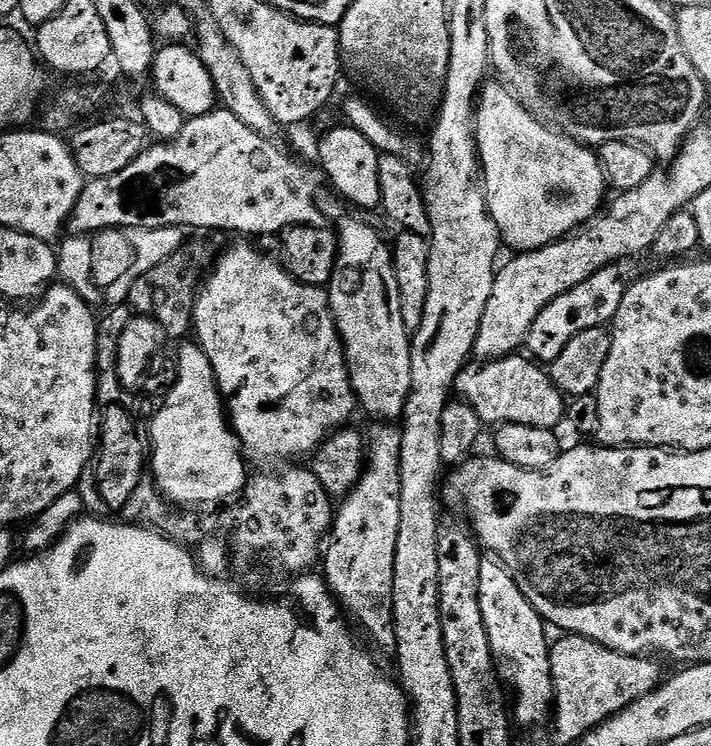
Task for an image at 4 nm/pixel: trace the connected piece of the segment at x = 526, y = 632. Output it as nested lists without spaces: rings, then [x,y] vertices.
[[[491,554],[485,555],[480,561],[478,606],[482,606],[482,622],[486,626],[486,638],[490,642],[495,671],[516,695],[515,723],[520,723],[524,728],[536,728],[547,720],[549,723],[554,716],[556,695],[550,666],[550,639],[544,633],[546,622],[538,610],[530,606],[509,568]]]

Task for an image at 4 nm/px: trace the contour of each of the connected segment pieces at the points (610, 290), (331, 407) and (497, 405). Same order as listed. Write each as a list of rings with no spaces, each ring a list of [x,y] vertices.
[[[616,266],[598,270],[590,278],[586,278],[586,282],[574,286],[566,294],[551,300],[540,311],[538,318],[534,318],[534,322],[528,330],[527,355],[540,362],[550,362],[554,358],[558,358],[558,354],[562,354],[562,350],[566,350],[566,342],[570,342],[570,338],[574,338],[574,334],[578,334],[582,330],[611,325],[613,318],[622,306],[626,287],[626,280],[620,277],[620,270]]]
[[[240,242],[233,248],[228,248],[220,256],[216,269],[207,273],[198,295],[195,297],[195,304],[192,308],[192,328],[194,329],[195,343],[210,358],[210,366],[216,375],[216,384],[220,387],[220,395],[224,397],[226,415],[231,423],[236,439],[240,447],[249,457],[256,460],[280,460],[276,462],[288,462],[291,456],[304,456],[315,453],[316,449],[324,443],[326,437],[333,430],[347,425],[352,416],[352,411],[357,411],[358,401],[355,392],[352,391],[348,363],[344,357],[344,344],[340,341],[340,332],[336,328],[336,319],[332,308],[328,305],[328,293],[323,287],[315,284],[299,284],[283,263],[271,260],[263,256],[256,248],[251,248],[251,243]]]
[[[524,354],[503,356],[497,360],[469,362],[458,374],[454,392],[457,397],[464,399],[472,407],[485,425],[521,424],[556,430],[559,429],[559,424],[563,425],[566,420],[566,397],[558,390],[558,386],[554,386],[551,375],[545,369],[543,372],[539,367],[543,368],[535,359]]]

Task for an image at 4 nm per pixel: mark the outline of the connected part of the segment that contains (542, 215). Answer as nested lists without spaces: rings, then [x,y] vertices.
[[[485,83],[474,108],[484,197],[500,239],[517,253],[563,240],[601,211],[606,177],[599,155],[533,116],[503,84]]]

